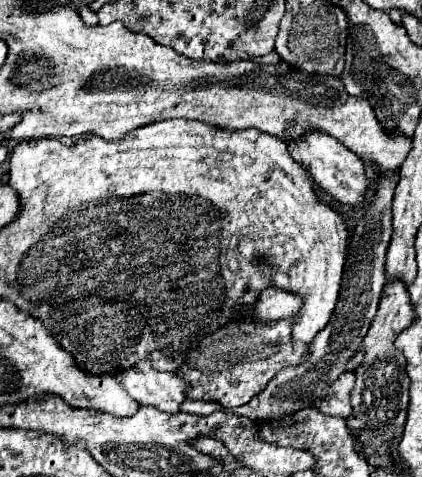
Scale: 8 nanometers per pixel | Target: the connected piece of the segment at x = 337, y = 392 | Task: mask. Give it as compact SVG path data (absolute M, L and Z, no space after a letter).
M344 372L332 384L332 396L326 402L316 402L316 408L322 414L348 418L348 414L352 412L352 406L350 406L350 390L352 390L352 386L354 386L354 372Z

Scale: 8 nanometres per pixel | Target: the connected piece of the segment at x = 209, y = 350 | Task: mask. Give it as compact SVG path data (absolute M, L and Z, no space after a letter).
M248 318L232 322L224 330L216 330L216 334L206 336L204 344L192 350L180 374L184 382L190 384L188 398L204 402L214 400L224 408L236 408L254 398L278 370L300 364L300 360L306 358L306 352L308 344L296 346L290 340L290 320L254 324Z

